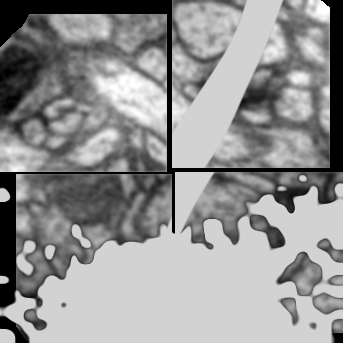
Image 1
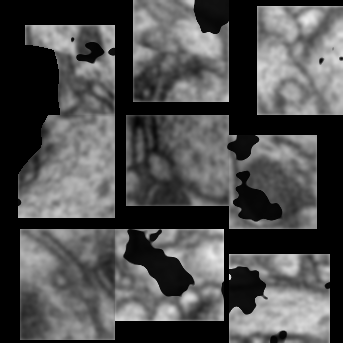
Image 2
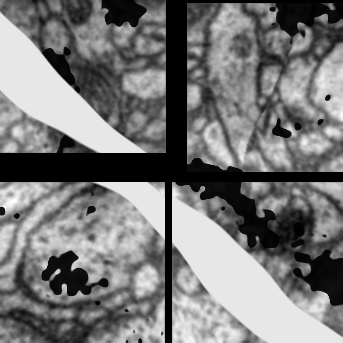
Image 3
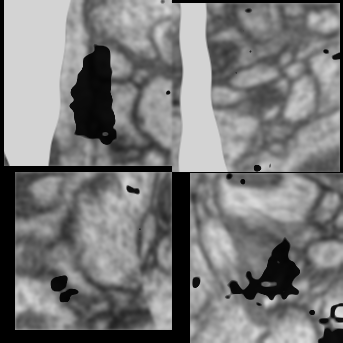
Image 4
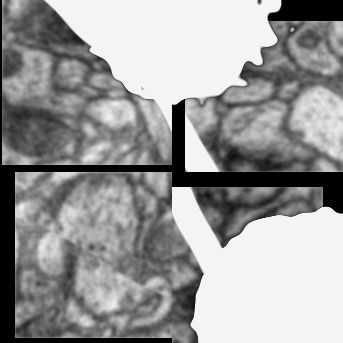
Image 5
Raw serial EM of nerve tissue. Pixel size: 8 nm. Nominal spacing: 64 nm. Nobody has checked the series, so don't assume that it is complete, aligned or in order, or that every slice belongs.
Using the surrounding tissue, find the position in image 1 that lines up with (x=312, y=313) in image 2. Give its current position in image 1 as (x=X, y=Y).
(x=121, y=84)

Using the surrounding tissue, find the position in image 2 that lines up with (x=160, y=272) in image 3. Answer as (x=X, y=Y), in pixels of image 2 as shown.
(x=166, y=186)

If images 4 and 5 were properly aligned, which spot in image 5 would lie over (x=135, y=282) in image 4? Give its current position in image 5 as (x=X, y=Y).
(x=131, y=303)

